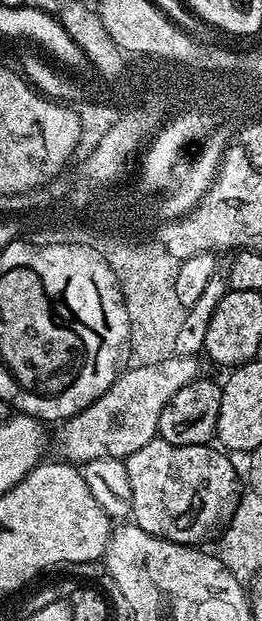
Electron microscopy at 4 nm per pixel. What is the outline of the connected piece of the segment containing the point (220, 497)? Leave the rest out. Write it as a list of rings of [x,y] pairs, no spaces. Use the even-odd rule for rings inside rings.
[[[155,439],[134,451],[125,458],[132,490],[133,524],[177,545],[197,546],[202,543],[218,524],[221,526],[232,517],[239,502],[238,473],[229,459],[221,448],[210,443],[173,445]]]

